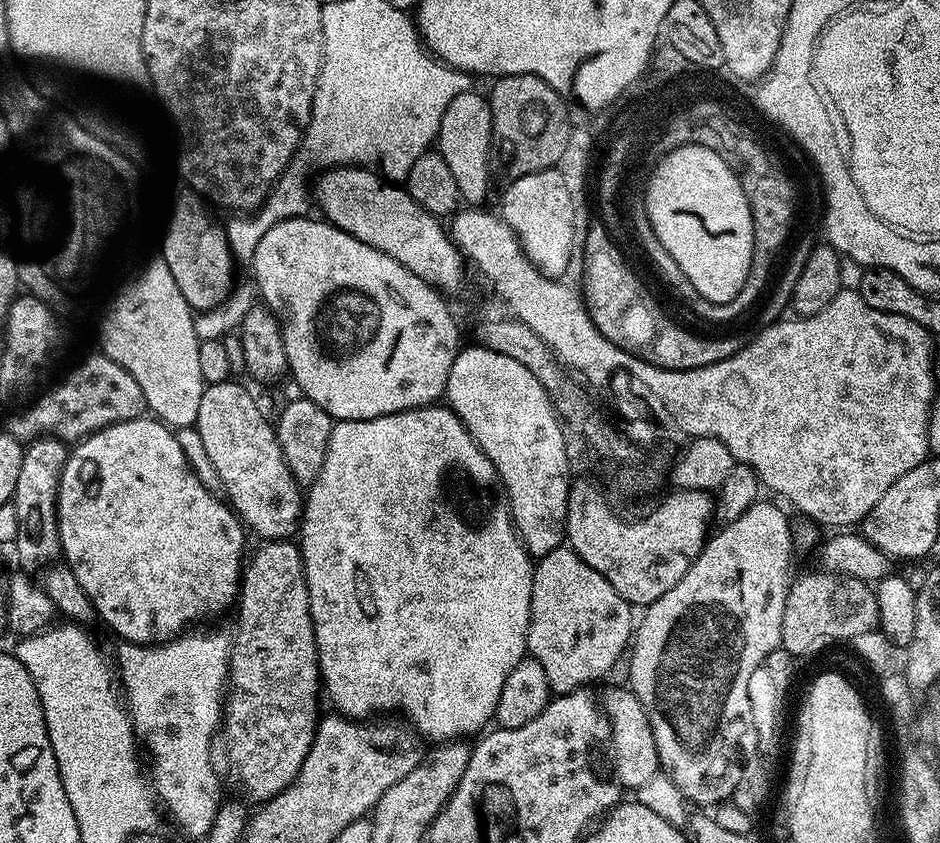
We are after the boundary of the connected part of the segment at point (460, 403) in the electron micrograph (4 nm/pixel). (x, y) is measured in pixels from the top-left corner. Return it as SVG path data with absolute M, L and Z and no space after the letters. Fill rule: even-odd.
M479 346L461 347L460 353L454 358L454 366L450 366L450 378L446 382L446 390L444 396L446 397L447 407L452 409L452 412L459 418L466 426L466 430L474 438L474 442L486 454L486 458L490 458L490 462L494 462L494 466L498 470L500 480L504 484L504 490L508 494L508 503L512 506L512 522L516 526L516 535L520 537L521 542L524 543L524 548L527 550L529 556L539 558L550 554L554 549L561 547L566 540L566 529L568 527L568 486L570 483L570 475L568 476L568 464L570 458L566 454L566 442L564 441L566 435L565 425L560 425L560 420L556 417L557 405L554 403L543 379L540 380L537 373L533 370L526 369L521 363L516 362L513 358L508 358L504 354L495 353L494 350Z

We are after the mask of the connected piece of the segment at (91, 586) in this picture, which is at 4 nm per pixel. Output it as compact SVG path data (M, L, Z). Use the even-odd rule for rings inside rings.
M141 418L112 424L109 428L103 428L101 432L93 432L91 436L85 436L69 451L68 461L60 475L60 489L56 495L56 517L62 556L68 569L74 574L74 578L78 578L82 590L86 590L90 602L96 608L97 617L101 621L104 619L121 636L119 638L121 641L145 646L166 644L181 635L187 629L184 627L194 623L199 616L220 612L223 608L228 608L231 604L233 607L237 603L242 579L242 561L245 559L246 528L232 508L216 495L213 489L202 486L202 482L194 474L182 446L178 446L173 429L155 418Z

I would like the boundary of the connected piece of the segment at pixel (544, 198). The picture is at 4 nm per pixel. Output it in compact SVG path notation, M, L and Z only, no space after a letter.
M547 168L545 172L535 172L534 174L526 174L522 178L518 178L517 180L511 181L507 185L508 189L504 192L504 201L501 202L500 208L498 207L499 215L502 217L507 224L510 225L512 231L516 233L516 236L519 237L520 243L524 246L524 251L527 253L529 260L532 261L533 264L536 265L537 268L540 269L547 276L551 276L553 278L563 277L563 272L567 270L568 263L572 260L572 243L577 243L578 234L576 238L576 212L574 209L574 201L570 198L569 191L566 190L565 183L562 182L562 174L557 172L556 168Z

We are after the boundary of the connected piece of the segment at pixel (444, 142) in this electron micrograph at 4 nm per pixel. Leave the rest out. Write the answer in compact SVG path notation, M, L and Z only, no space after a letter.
M475 90L458 94L450 106L446 106L446 114L442 114L440 133L436 135L436 144L442 158L446 158L446 166L454 173L458 181L461 201L476 206L488 192L488 168L490 172L490 153L492 150L492 115L487 99L479 96Z

